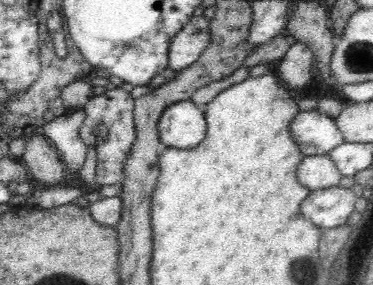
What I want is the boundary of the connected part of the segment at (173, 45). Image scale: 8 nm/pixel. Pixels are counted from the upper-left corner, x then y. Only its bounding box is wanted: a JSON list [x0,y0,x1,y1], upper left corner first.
[167,17,210,71]

